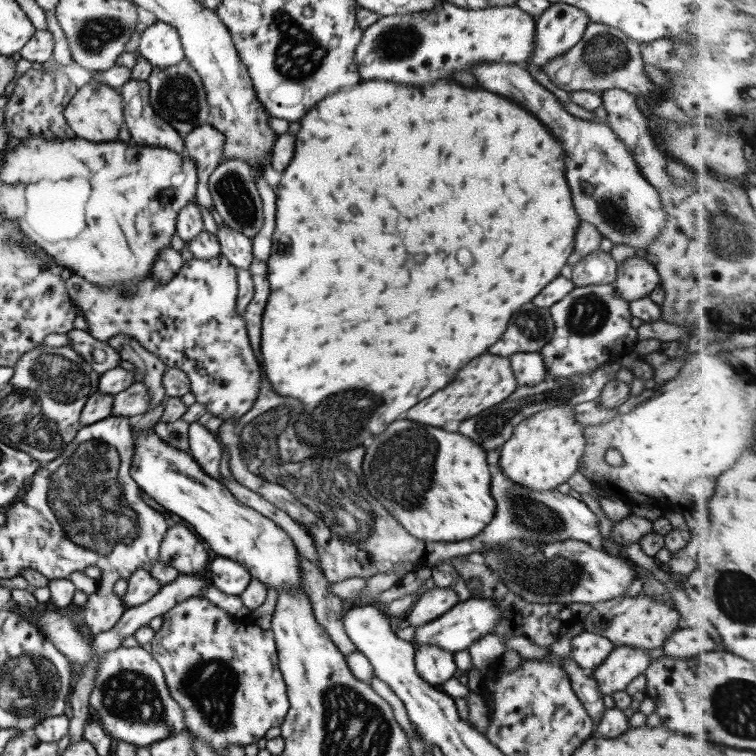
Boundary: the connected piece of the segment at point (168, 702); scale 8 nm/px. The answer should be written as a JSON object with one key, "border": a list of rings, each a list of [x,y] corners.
{"border":[[[121,647],[110,652],[104,652],[98,663],[97,673],[93,677],[93,687],[89,693],[89,709],[96,711],[95,719],[102,724],[103,730],[110,736],[111,740],[123,740],[123,742],[135,744],[138,747],[147,747],[157,740],[171,738],[173,734],[179,734],[179,732],[190,734],[185,727],[183,709],[169,695],[161,667],[149,652],[145,652],[141,647]]]}

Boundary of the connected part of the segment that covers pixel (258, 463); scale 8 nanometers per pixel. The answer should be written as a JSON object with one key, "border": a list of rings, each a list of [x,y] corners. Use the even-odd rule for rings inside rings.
{"border":[[[253,257],[248,271],[254,293],[242,319],[247,340],[259,363],[261,386],[253,406],[243,416],[231,422],[221,422],[217,429],[218,440],[224,444],[229,457],[231,475],[307,531],[317,551],[321,573],[329,583],[353,577],[367,579],[380,573],[391,573],[401,562],[407,564],[421,560],[424,543],[410,536],[375,498],[367,494],[365,485],[361,483],[361,448],[313,456],[316,448],[298,440],[293,422],[301,414],[301,404],[293,398],[281,398],[271,392],[259,351],[261,313],[265,310],[270,291],[266,262]]]}

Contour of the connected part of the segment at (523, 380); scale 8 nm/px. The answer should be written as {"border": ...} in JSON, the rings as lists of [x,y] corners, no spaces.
{"border":[[[517,352],[509,356],[511,372],[516,380],[516,386],[535,386],[543,380],[547,371],[537,352]]]}

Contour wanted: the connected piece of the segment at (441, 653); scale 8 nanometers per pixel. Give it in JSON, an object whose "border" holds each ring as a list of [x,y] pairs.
{"border":[[[415,647],[413,660],[417,675],[438,688],[453,676],[456,669],[452,654],[440,647]]]}

